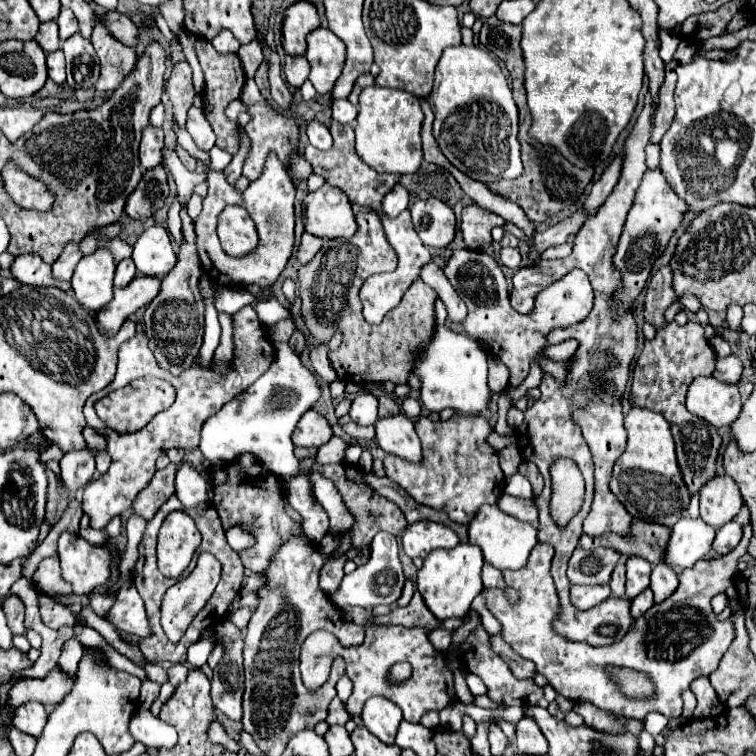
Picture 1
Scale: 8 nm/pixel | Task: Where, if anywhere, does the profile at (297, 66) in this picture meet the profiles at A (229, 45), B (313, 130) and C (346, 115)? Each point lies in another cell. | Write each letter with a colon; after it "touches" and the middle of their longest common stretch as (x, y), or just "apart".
A: apart
B: apart
C: apart

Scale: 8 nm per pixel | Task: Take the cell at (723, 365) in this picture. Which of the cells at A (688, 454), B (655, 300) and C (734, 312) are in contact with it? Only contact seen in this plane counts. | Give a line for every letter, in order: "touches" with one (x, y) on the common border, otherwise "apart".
A: touches (714, 367)
B: apart
C: apart

